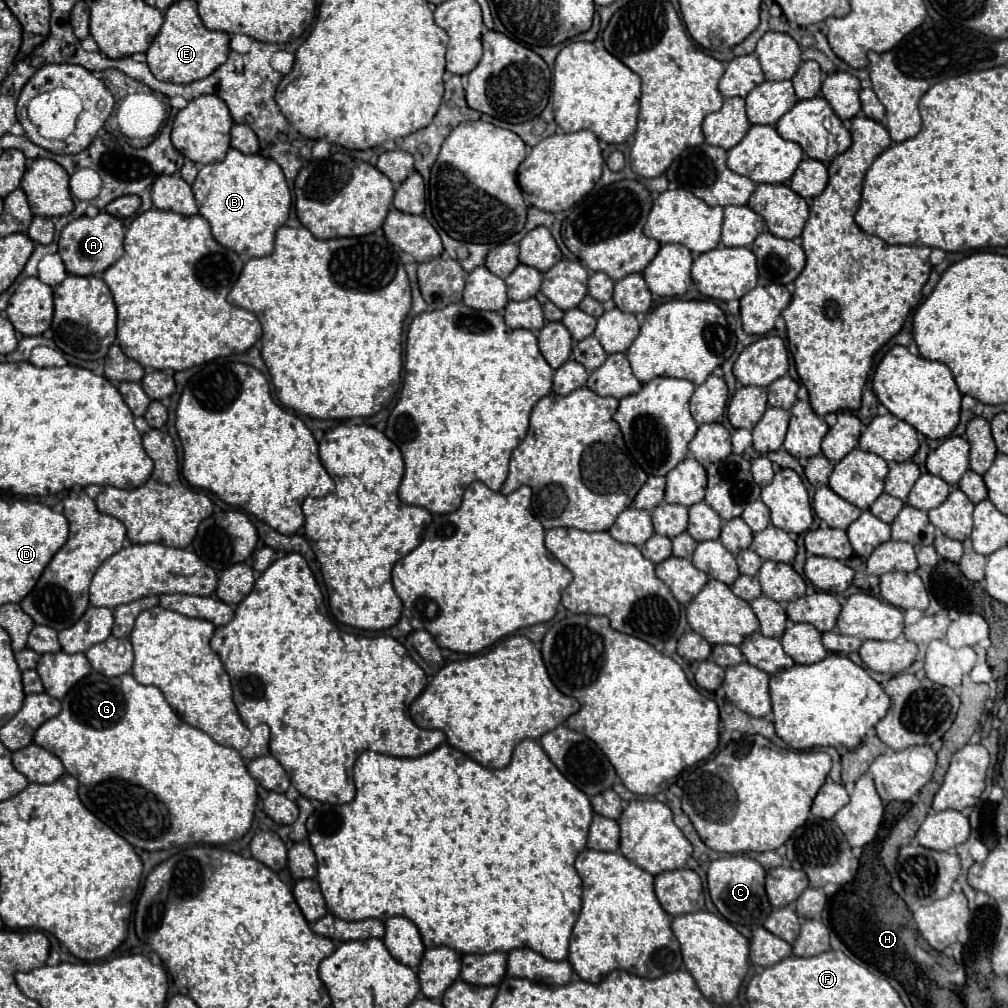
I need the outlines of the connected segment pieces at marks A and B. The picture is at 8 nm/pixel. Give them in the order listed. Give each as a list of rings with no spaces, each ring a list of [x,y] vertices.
[[[100,211],[96,217],[80,217],[68,223],[58,241],[58,255],[72,275],[100,275],[124,255],[124,227],[118,217]]]
[[[230,149],[226,159],[220,163],[204,165],[198,171],[198,177],[192,185],[196,205],[200,207],[200,215],[210,223],[214,239],[226,249],[236,251],[246,257],[266,257],[274,249],[274,235],[286,223],[292,205],[292,195],[280,165],[274,159],[262,155],[244,155],[238,149]]]

